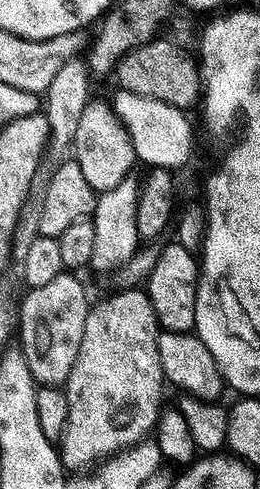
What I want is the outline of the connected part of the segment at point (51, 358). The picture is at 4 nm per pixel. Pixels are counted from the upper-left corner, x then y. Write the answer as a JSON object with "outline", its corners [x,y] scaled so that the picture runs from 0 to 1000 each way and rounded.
{"outline":[[[238,558],[208,575],[154,589],[100,595],[100,613],[77,620],[77,685],[85,677],[85,728],[108,738],[108,755],[131,781],[165,793],[235,793],[277,771],[292,730],[308,730],[308,706],[323,706],[323,673],[354,613],[331,605],[331,587],[285,558]]]}

